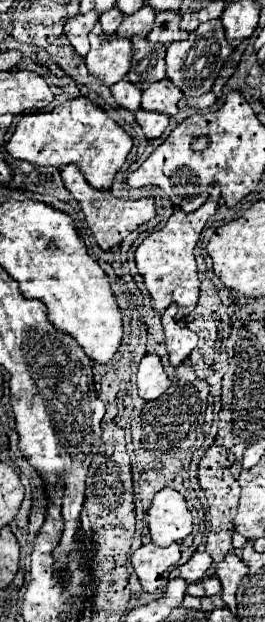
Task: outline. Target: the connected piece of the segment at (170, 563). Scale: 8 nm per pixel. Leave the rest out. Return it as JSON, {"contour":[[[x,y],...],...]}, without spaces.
{"contour":[[[156,543],[138,547],[132,553],[132,567],[140,579],[142,589],[148,593],[158,593],[164,575],[178,563],[178,559],[180,559],[178,543],[172,543],[170,547],[158,547]]]}

